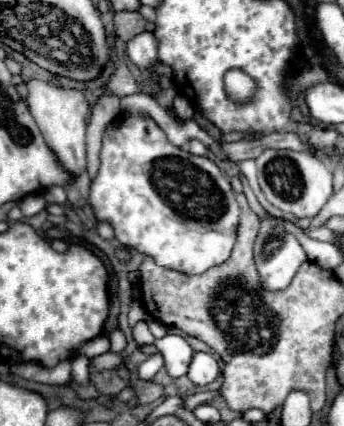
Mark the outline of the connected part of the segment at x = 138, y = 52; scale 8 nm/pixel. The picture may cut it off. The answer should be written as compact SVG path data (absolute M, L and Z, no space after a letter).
M141 32L127 42L127 56L139 68L149 68L153 72L153 64L157 62L157 40L153 32Z

